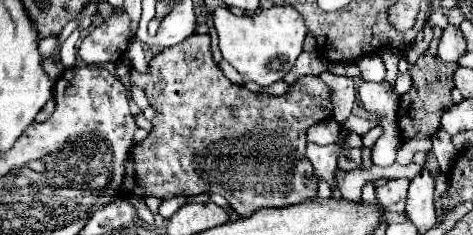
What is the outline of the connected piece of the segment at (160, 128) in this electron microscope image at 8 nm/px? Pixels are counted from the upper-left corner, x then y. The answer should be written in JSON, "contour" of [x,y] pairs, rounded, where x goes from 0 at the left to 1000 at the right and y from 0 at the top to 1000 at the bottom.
{"contour":[[[408,145],[391,179],[349,204],[315,255],[315,306],[277,298],[277,357],[298,366],[328,468],[319,570],[277,630],[264,681],[260,817],[285,834],[412,834],[425,817],[467,826],[510,928],[548,885],[603,885],[670,834],[670,749],[645,664],[649,545],[704,494],[696,374],[666,323],[619,349],[603,409],[543,409],[518,366],[497,366],[455,272],[442,204],[442,145]]]}

